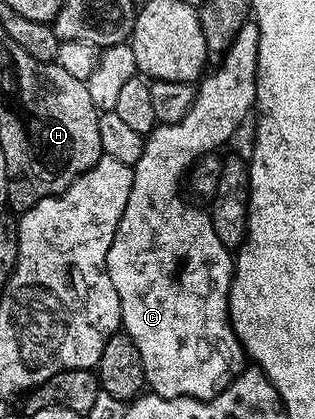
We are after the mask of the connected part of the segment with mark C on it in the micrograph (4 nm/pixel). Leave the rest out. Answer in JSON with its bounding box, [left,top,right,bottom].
[107,18,260,400]

